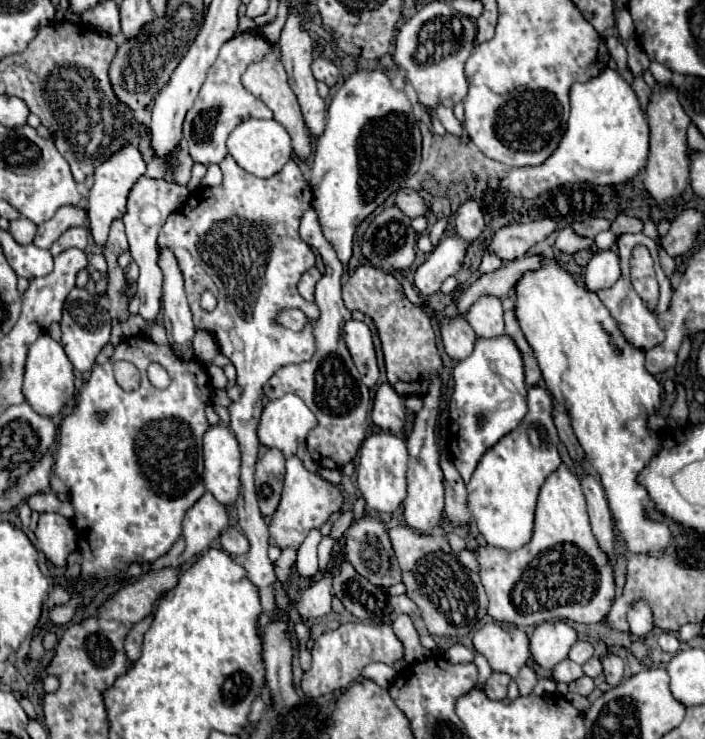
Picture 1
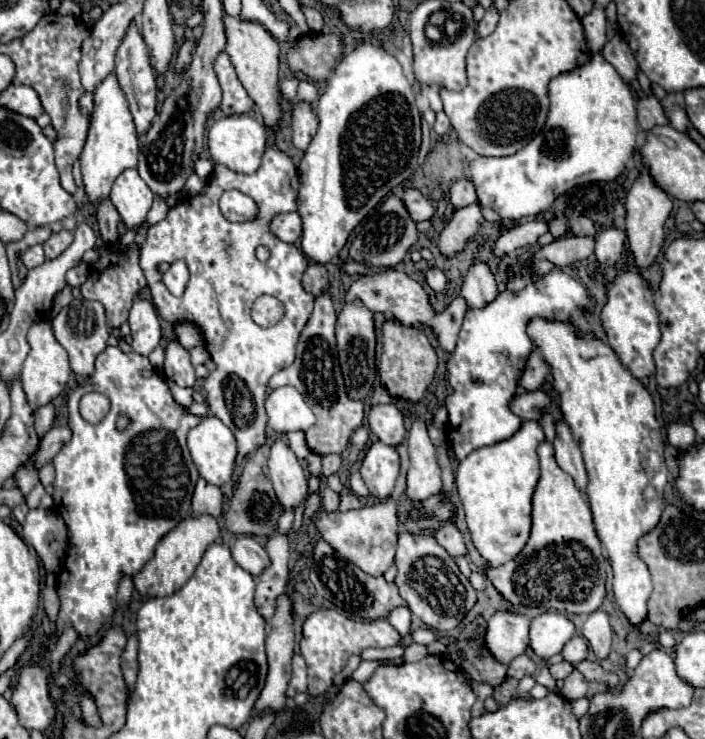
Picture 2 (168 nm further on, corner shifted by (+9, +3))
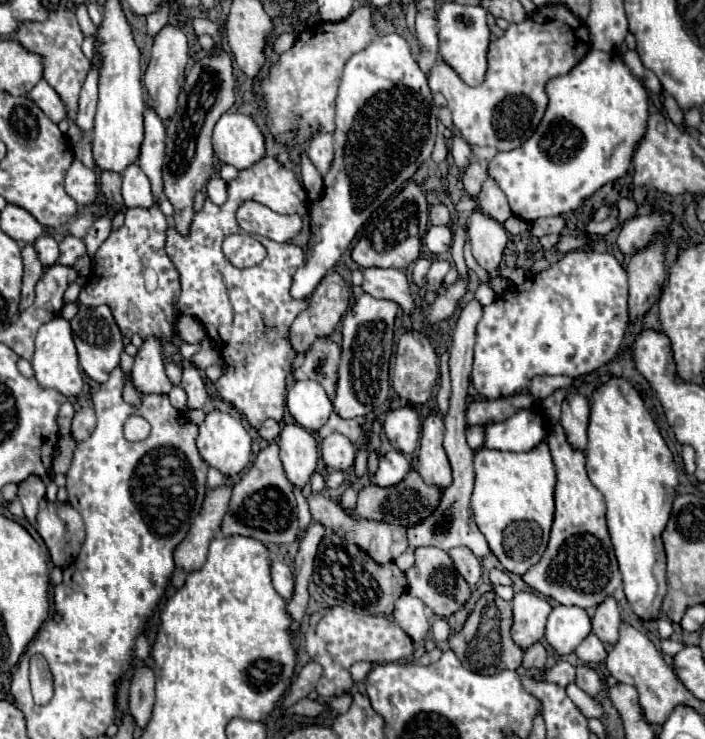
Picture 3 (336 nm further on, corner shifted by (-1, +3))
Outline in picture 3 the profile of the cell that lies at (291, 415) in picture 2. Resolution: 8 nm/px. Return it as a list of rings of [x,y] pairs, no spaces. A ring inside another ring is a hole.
[[[300,380],[288,390],[286,408],[294,422],[310,432],[320,430],[320,426],[324,426],[332,414],[330,398],[326,396],[324,388],[312,380]]]

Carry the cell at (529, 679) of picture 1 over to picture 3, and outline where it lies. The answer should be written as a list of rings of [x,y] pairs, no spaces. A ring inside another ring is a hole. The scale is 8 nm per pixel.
[[[540,642],[530,646],[524,652],[524,660],[522,660],[524,668],[538,668],[538,670],[542,670],[544,664],[546,664],[546,650],[544,650],[544,646]]]

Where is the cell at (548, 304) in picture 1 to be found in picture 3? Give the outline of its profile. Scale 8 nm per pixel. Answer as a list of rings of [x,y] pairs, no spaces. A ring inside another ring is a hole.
[[[620,376],[602,382],[590,402],[586,470],[606,502],[606,524],[624,578],[624,594],[636,616],[656,620],[666,594],[662,530],[678,488],[678,468],[658,424],[638,390]]]

